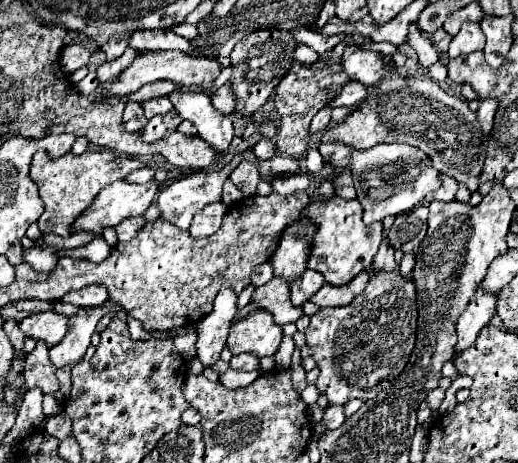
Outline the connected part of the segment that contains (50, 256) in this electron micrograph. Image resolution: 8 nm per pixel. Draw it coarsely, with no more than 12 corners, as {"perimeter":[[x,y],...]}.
{"perimeter":[[54,247],[24,249],[26,263],[40,273],[52,273],[60,255]]}

